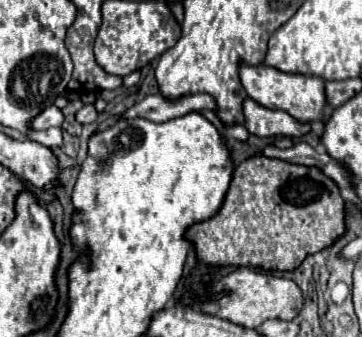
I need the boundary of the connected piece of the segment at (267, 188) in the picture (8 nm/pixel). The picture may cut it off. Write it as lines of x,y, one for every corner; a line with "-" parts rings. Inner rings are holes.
255,155
245,159
235,169
221,209
211,219
191,225
185,237
195,247
197,261
207,267
259,267
265,271
293,271
307,255
329,247
339,235
343,235
343,217
345,213
339,189
319,169
-
325,185
333,185
333,195

